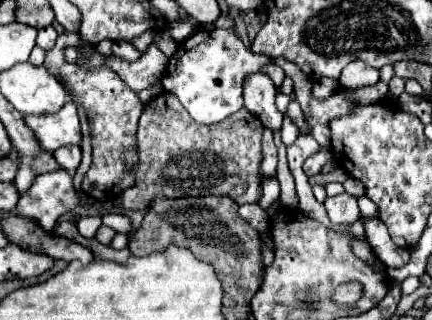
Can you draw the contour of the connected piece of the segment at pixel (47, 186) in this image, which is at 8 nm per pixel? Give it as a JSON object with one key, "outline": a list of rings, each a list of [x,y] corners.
{"outline":[[[56,169],[36,177],[34,185],[20,197],[16,213],[26,219],[36,219],[44,231],[52,231],[56,219],[80,205],[80,193],[74,189],[72,175],[66,169]]]}

